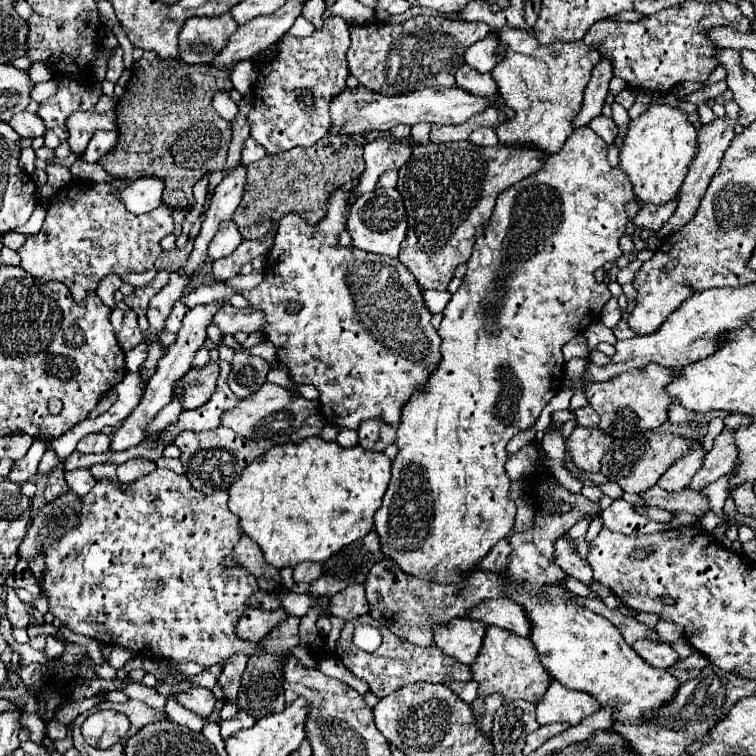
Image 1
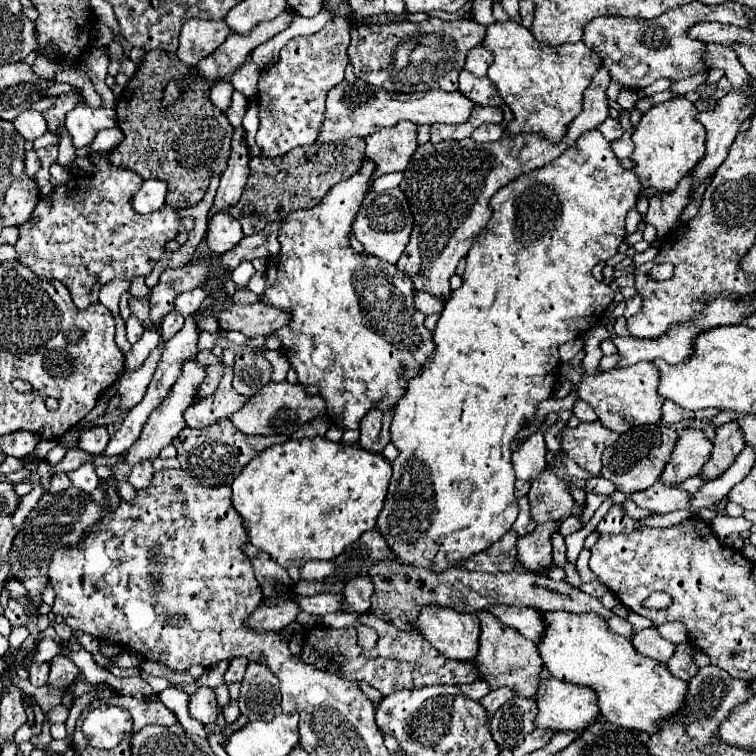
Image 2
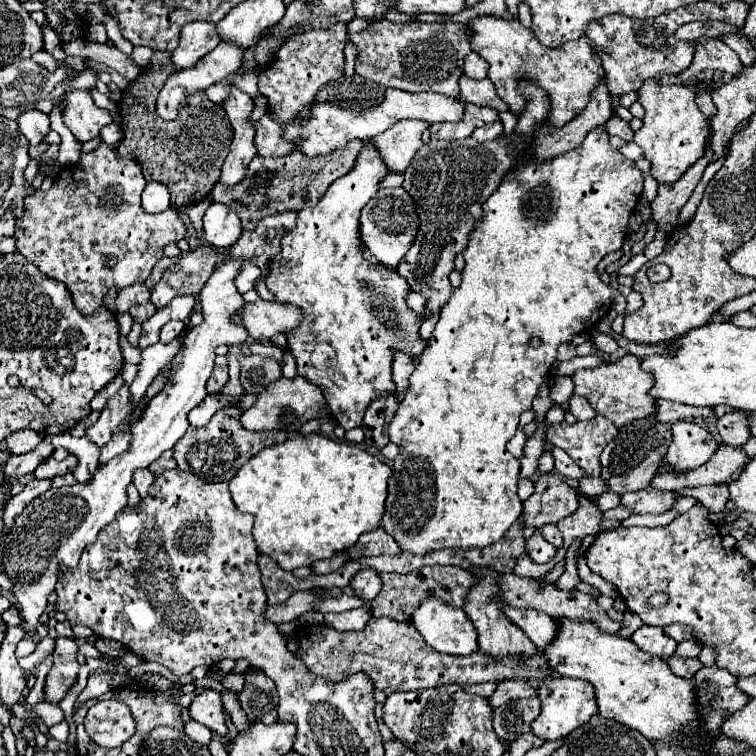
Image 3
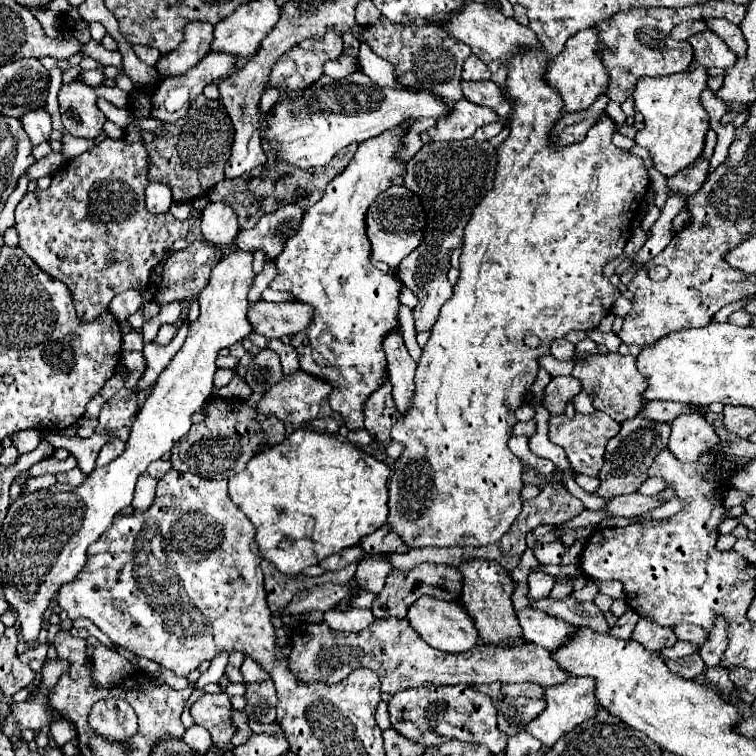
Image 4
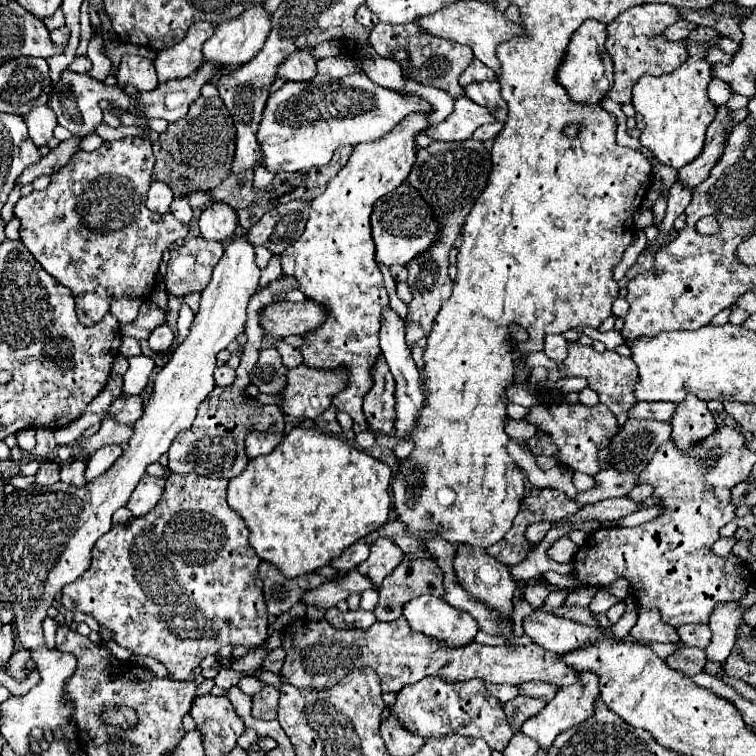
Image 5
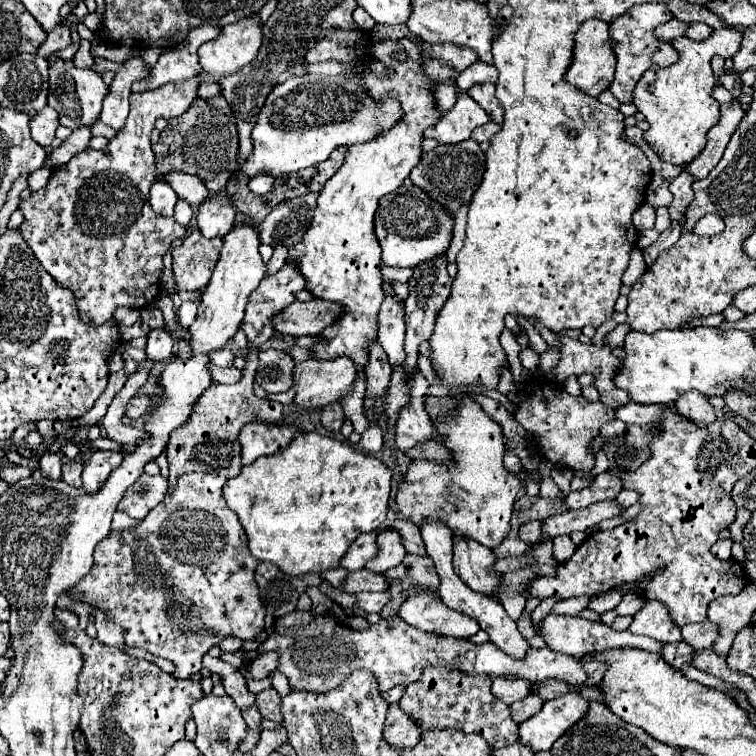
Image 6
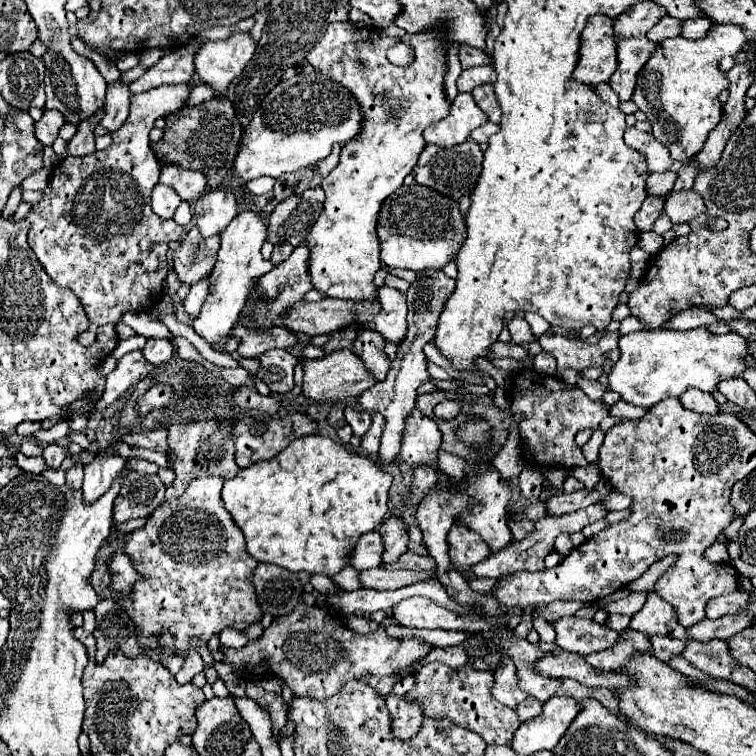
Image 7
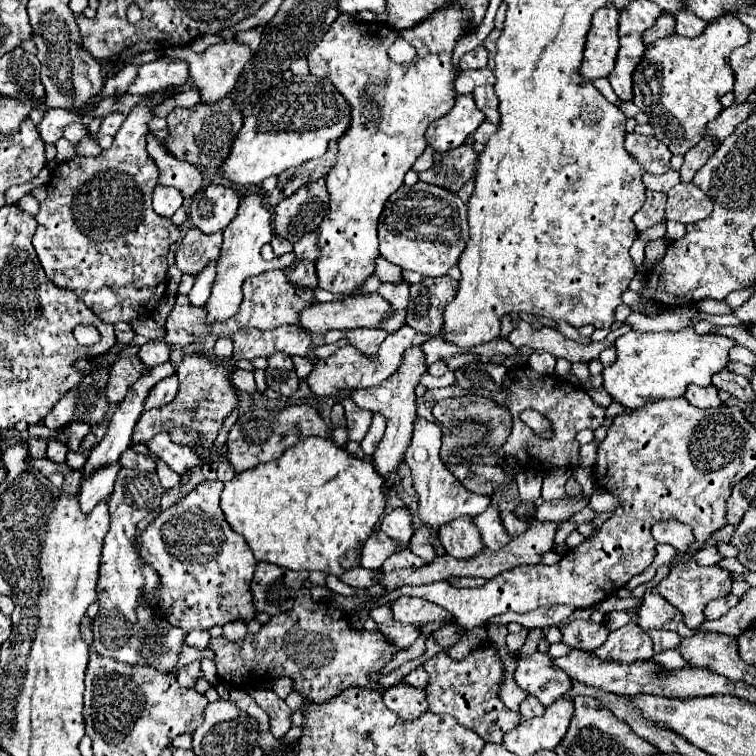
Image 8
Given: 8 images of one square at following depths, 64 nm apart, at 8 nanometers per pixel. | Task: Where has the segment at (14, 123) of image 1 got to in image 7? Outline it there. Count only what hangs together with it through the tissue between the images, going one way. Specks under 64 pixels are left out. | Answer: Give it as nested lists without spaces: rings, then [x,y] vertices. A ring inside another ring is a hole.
[[[46,110],[42,120],[36,122],[36,138],[44,146],[50,146],[58,138],[58,130],[62,124],[66,124],[64,114],[60,114],[58,110]]]

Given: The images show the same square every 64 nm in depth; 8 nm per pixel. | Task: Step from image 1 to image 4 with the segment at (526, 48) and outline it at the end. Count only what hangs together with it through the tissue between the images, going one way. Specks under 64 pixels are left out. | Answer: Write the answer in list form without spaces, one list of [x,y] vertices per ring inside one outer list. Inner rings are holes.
[[[468,2],[464,4],[458,12],[450,12],[448,20],[442,22],[434,22],[436,26],[440,26],[444,32],[448,32],[454,40],[464,42],[466,46],[472,48],[472,54],[476,54],[492,72],[492,80],[504,90],[504,82],[506,82],[506,60],[518,52],[524,46],[538,46],[538,38],[536,34],[528,28],[518,24],[512,18],[506,18],[500,10],[488,6],[488,4],[480,4],[480,2]],[[596,26],[584,28],[578,34],[574,34],[564,50],[556,56],[556,60],[550,62],[548,72],[546,72],[546,82],[550,86],[554,86],[562,98],[564,98],[564,108],[566,112],[578,112],[578,110],[586,110],[594,104],[594,100],[606,92],[608,88],[608,70],[602,64],[602,56],[600,56],[600,36]]]

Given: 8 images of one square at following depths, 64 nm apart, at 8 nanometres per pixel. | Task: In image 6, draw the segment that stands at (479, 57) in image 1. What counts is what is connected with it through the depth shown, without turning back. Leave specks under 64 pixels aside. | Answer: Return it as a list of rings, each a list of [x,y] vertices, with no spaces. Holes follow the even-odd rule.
[[[476,62],[470,68],[466,68],[464,72],[458,74],[456,78],[456,86],[460,88],[460,92],[470,90],[476,84],[484,84],[484,82],[496,82],[498,80],[498,70],[492,64],[486,62]]]

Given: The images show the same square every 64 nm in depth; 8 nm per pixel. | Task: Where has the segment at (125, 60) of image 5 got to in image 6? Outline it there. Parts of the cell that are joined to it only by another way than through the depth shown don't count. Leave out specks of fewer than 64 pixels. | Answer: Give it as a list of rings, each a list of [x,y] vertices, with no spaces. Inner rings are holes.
[[[134,56],[126,62],[122,70],[116,72],[114,82],[110,84],[110,94],[104,98],[100,114],[100,120],[114,128],[120,130],[129,114],[130,86],[134,80],[144,80],[148,78],[150,68],[144,66],[140,56]]]

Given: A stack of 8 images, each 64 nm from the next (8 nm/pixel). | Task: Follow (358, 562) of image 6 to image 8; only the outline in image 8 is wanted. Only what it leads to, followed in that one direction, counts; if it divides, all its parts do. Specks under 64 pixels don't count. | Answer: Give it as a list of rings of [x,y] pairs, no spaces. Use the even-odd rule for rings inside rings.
[[[374,532],[372,538],[368,538],[368,542],[364,544],[360,564],[362,564],[362,568],[380,568],[382,562],[398,550],[400,550],[398,540],[388,538],[382,532]]]

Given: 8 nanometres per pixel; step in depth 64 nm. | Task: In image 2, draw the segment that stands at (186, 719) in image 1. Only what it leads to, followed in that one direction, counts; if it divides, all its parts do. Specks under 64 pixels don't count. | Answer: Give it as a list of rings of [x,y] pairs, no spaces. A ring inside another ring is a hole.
[[[166,688],[162,694],[160,694],[160,700],[164,702],[164,706],[168,706],[170,710],[174,710],[178,722],[182,724],[182,728],[190,734],[196,734],[200,738],[208,738],[208,732],[204,728],[202,722],[196,722],[190,712],[188,712],[188,694],[184,690],[178,690],[178,688]]]

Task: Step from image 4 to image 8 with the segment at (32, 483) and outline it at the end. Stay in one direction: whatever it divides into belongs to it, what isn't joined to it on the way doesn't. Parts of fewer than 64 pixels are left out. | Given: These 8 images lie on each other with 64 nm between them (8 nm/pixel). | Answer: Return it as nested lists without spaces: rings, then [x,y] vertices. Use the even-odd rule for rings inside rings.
[[[50,440],[48,442],[48,458],[54,462],[64,462],[68,454],[68,446],[60,440]]]

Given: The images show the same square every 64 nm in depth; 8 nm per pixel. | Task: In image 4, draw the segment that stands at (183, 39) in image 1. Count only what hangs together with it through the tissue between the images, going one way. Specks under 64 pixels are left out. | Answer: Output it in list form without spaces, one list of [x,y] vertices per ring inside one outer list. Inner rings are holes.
[[[192,22],[184,30],[184,40],[180,42],[180,48],[162,54],[156,62],[156,70],[162,78],[168,76],[180,76],[194,68],[206,54],[208,54],[208,42],[212,40],[214,26],[208,22]]]

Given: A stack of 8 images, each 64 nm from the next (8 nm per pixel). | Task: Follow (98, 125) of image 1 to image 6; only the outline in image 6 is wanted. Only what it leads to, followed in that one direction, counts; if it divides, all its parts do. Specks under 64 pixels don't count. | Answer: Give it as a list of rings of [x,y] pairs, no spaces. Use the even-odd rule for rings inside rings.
[[[56,54],[48,56],[50,64],[50,80],[48,80],[48,106],[60,114],[60,124],[68,128],[90,126],[98,120],[102,110],[102,100],[108,94],[108,86],[104,84],[102,76],[96,74],[92,68],[78,68],[74,60],[62,60]]]

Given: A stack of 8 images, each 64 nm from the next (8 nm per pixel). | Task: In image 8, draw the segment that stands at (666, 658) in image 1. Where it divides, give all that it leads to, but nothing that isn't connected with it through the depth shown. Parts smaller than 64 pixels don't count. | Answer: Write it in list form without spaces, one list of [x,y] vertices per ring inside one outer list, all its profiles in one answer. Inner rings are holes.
[[[648,588],[644,598],[642,598],[642,606],[638,612],[638,624],[644,630],[650,628],[664,628],[664,630],[672,630],[676,634],[684,636],[692,636],[694,630],[690,630],[684,620],[682,620],[682,612],[678,608],[674,608],[660,592],[658,588]]]

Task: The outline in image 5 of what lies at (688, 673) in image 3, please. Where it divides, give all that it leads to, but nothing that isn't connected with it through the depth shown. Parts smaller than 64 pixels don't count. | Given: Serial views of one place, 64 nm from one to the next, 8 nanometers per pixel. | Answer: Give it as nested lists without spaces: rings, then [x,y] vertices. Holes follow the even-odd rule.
[[[688,646],[678,648],[674,654],[670,654],[666,658],[666,664],[670,668],[674,668],[674,670],[686,674],[686,676],[698,674],[702,670],[704,662],[706,662],[704,650],[700,650],[700,648],[688,648]]]

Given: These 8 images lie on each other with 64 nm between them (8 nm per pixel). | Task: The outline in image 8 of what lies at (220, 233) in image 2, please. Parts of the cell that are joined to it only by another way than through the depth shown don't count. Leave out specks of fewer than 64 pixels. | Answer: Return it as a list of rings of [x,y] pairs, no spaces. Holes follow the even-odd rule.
[[[210,184],[202,188],[190,202],[190,218],[196,228],[204,234],[212,234],[224,230],[238,212],[240,196],[234,188],[222,184]]]

